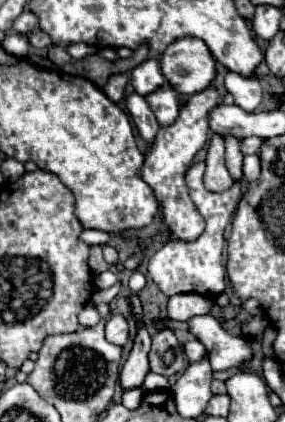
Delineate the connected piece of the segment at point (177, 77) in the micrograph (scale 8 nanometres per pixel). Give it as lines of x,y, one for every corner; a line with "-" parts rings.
195,37
173,41
159,59
165,81
179,95
193,95
211,87
217,75
215,65
217,61
213,59
209,47

